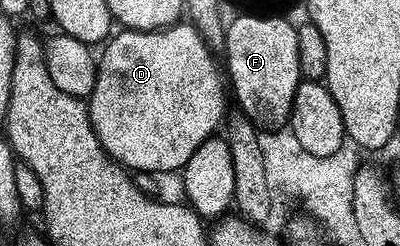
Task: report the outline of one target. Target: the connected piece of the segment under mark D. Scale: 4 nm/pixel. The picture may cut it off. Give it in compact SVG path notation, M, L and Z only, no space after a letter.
M177 22L168 28L155 28L149 32L137 28L118 32L103 45L104 53L99 53L97 80L86 100L94 134L107 156L133 173L179 173L184 164L190 162L194 150L221 131L225 113L230 108L221 65L220 68L216 65L217 57L189 22Z

